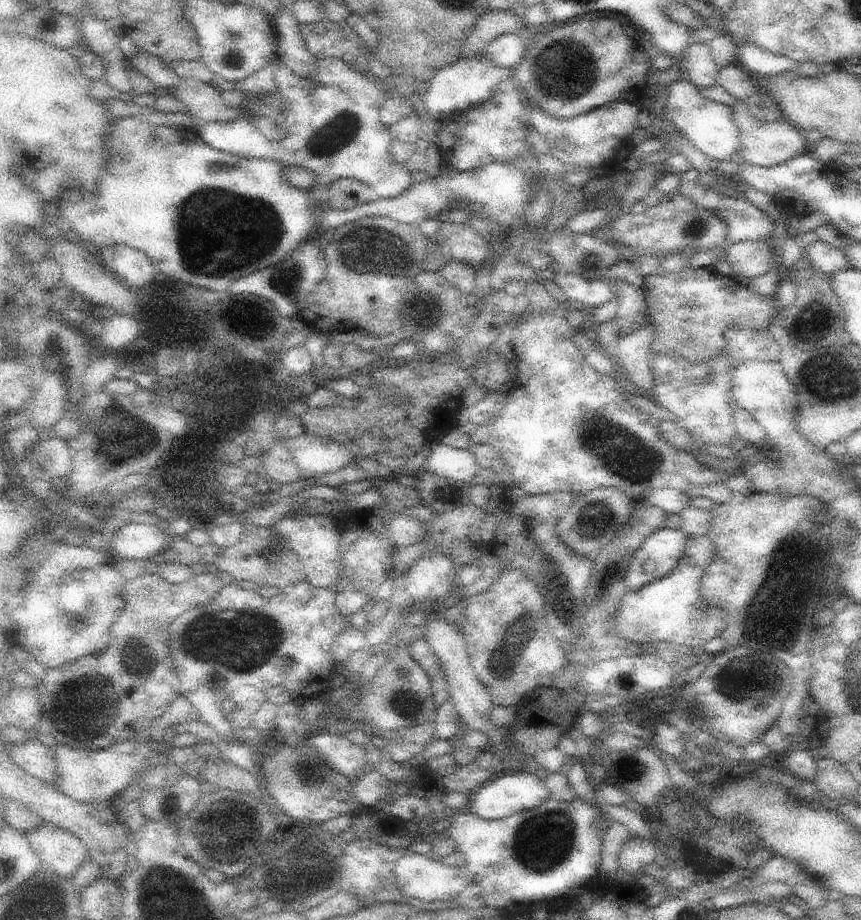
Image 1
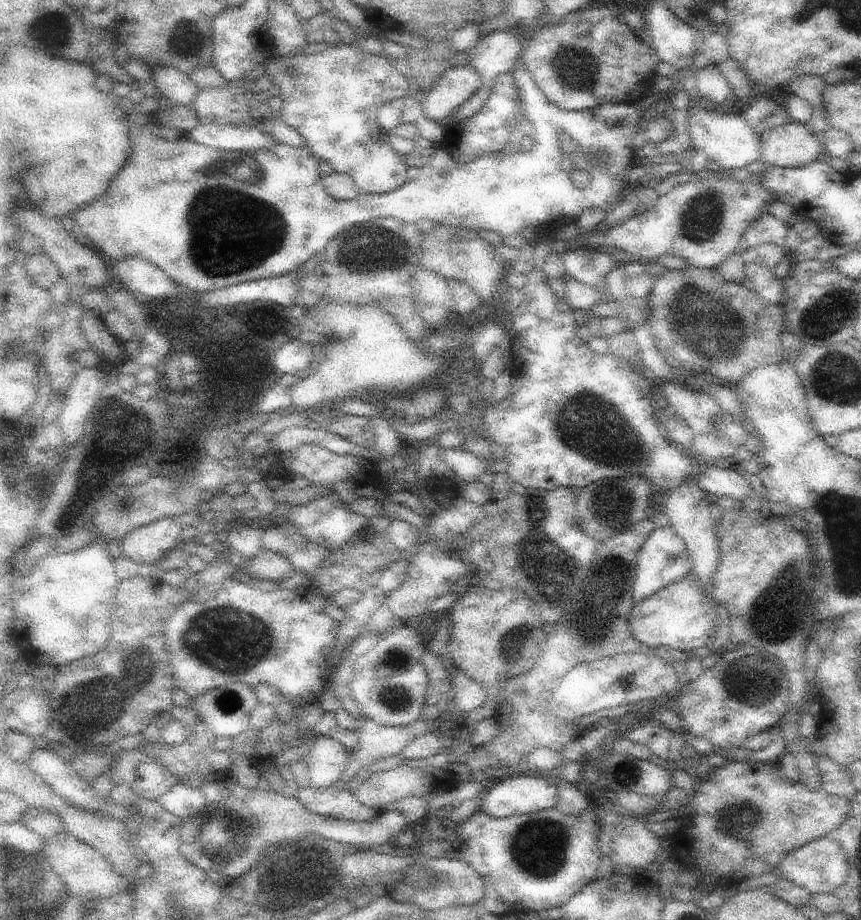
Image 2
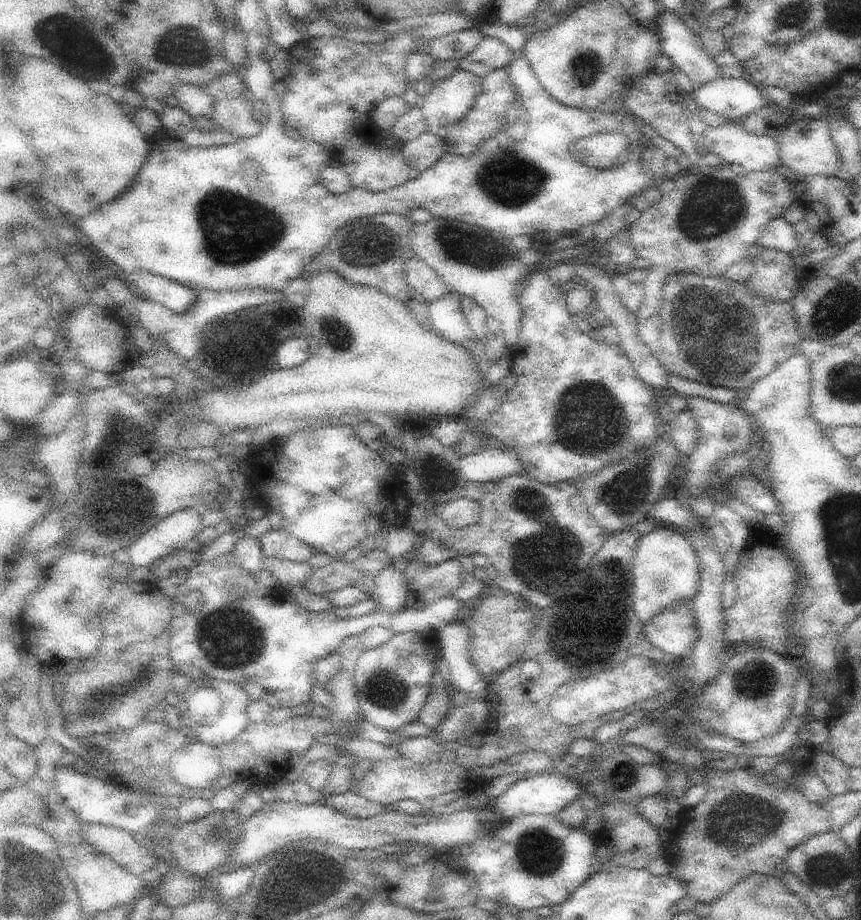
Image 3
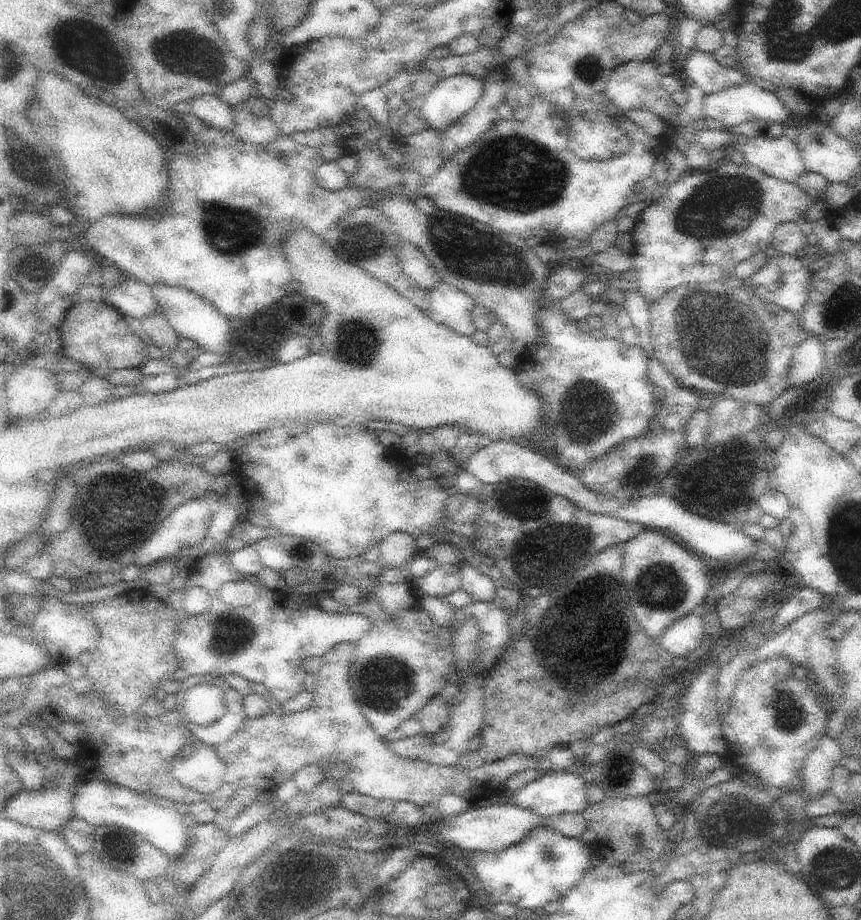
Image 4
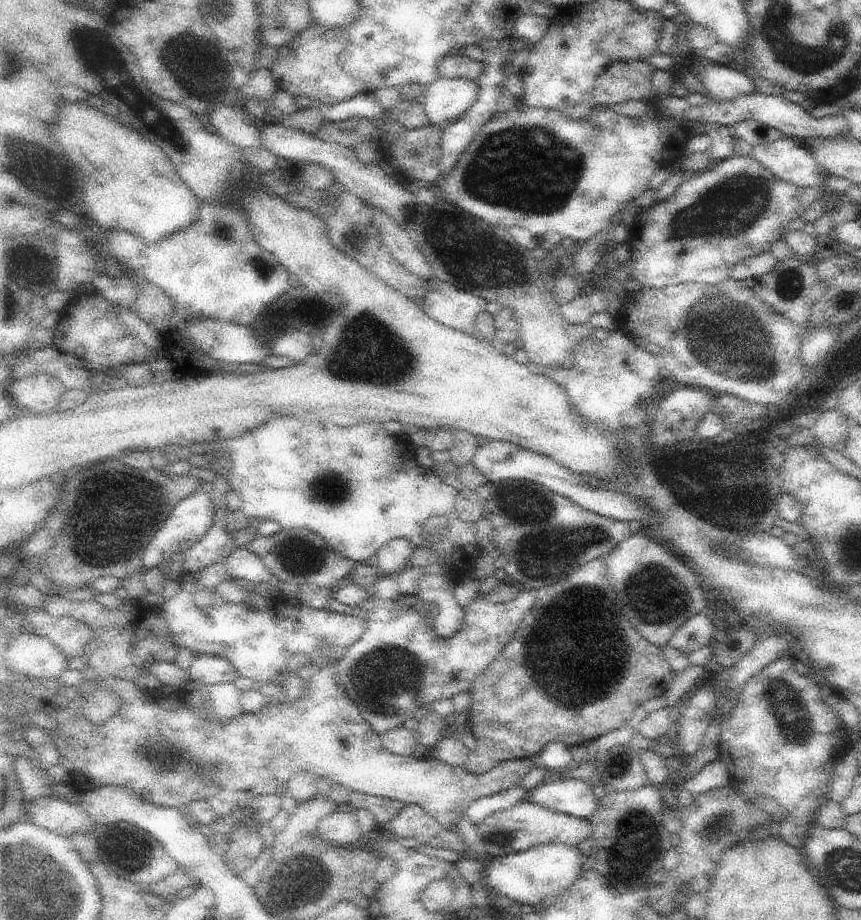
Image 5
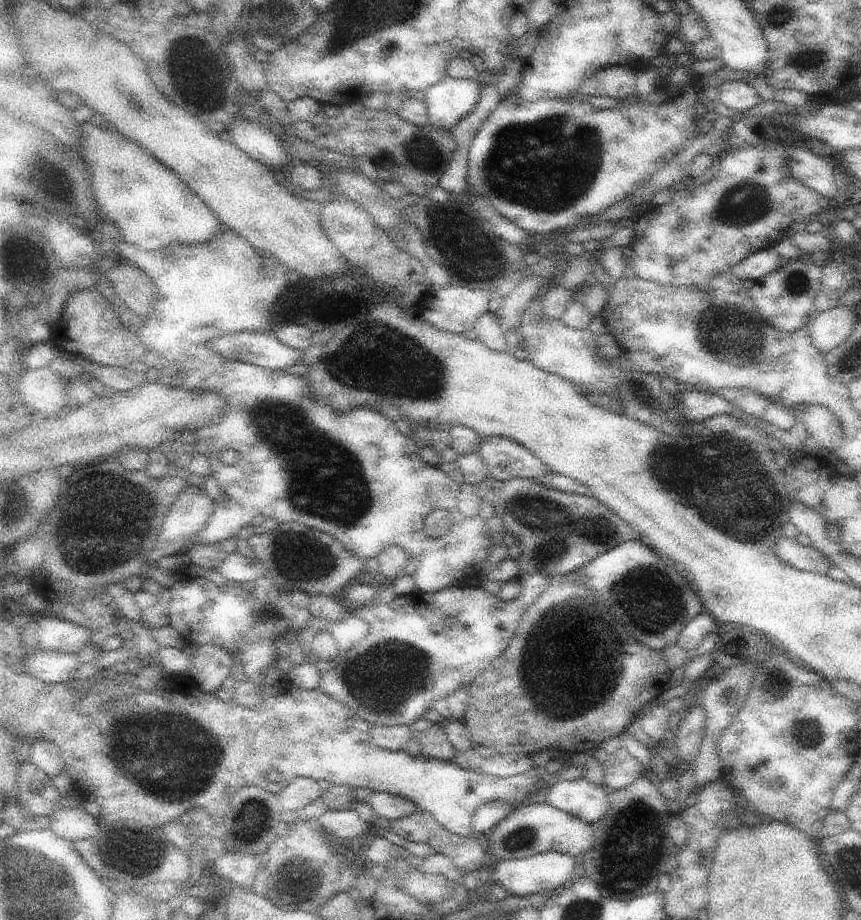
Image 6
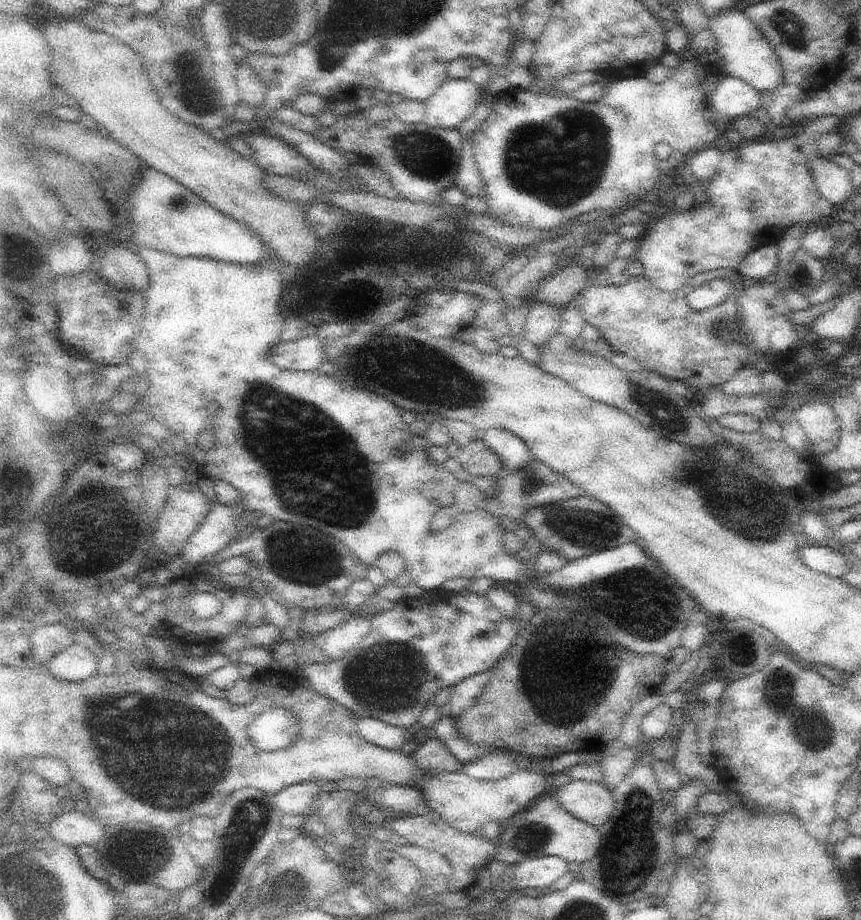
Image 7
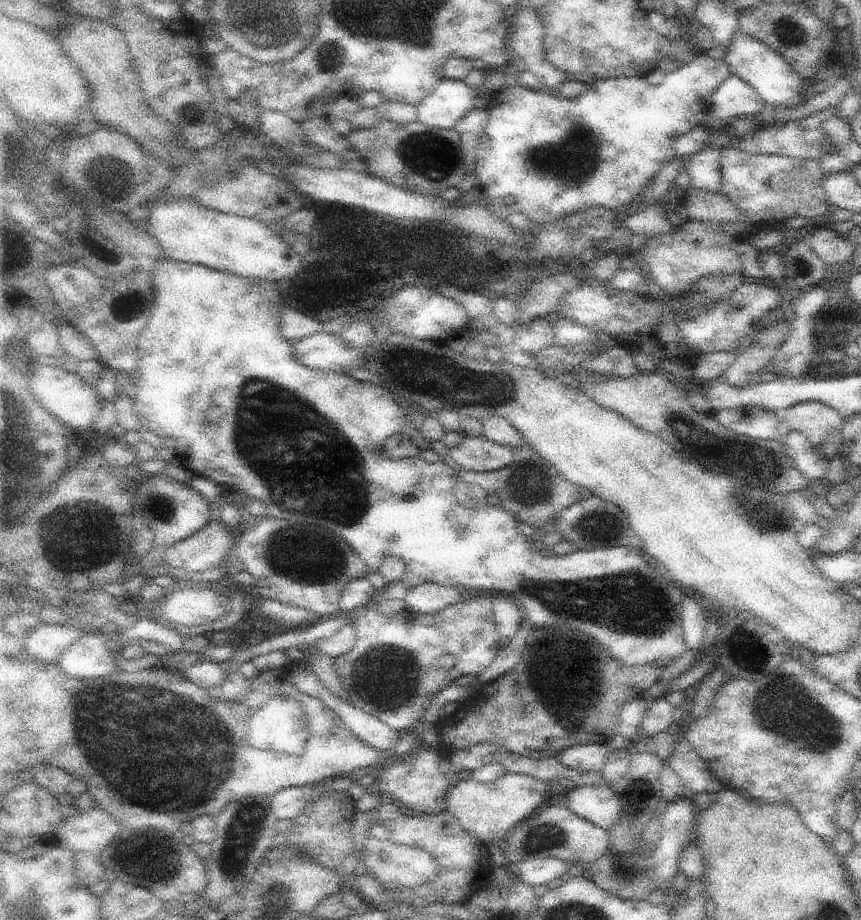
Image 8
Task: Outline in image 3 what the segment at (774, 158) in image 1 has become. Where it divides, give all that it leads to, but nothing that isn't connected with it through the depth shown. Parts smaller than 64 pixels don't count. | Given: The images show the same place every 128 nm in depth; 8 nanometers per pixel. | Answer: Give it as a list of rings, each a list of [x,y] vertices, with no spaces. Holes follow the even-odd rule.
[[[828,112],[813,120],[810,120],[810,118],[794,120],[782,130],[782,136],[778,136],[777,140],[780,144],[783,167],[790,168],[804,177],[839,176],[838,169],[842,168],[842,160],[840,160],[838,148],[831,138],[827,116]]]

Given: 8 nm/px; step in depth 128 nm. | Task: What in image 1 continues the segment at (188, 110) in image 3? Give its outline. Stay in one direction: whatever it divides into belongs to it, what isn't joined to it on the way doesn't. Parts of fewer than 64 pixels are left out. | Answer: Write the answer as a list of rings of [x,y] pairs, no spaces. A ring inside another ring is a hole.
[[[137,53],[129,58],[133,72],[143,74],[150,79],[157,88],[163,87],[172,90],[178,84],[178,74],[160,58],[144,53]]]

